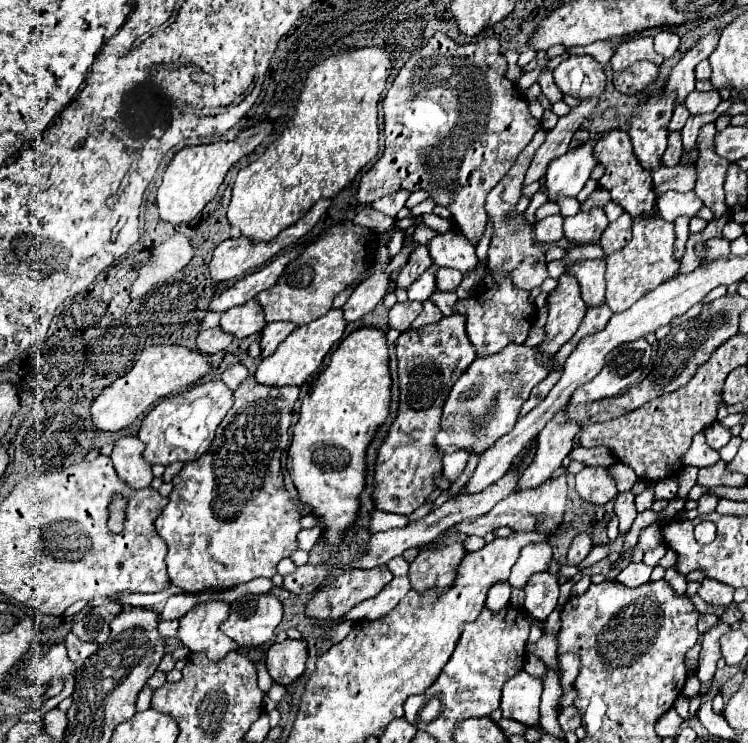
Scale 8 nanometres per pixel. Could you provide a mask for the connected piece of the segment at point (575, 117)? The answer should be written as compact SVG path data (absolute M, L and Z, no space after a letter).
M595 98L581 100L581 104L577 108L571 108L571 112L567 116L559 118L557 126L551 132L547 132L545 142L535 152L535 158L533 158L533 162L531 162L531 166L527 168L527 174L525 174L525 184L537 182L545 174L549 162L563 156L569 150L571 136L581 126L581 122L595 110L595 106L597 106Z

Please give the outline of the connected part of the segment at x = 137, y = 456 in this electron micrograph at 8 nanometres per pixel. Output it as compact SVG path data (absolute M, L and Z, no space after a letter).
M123 436L115 442L111 460L115 464L115 470L121 480L125 480L131 488L147 488L153 480L151 466L141 456L143 444L137 440L137 436Z

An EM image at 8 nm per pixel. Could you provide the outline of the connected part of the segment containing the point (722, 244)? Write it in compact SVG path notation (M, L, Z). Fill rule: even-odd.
M712 238L705 242L707 246L707 260L701 262L701 264L707 264L707 262L713 262L717 256L721 254L729 254L729 242L727 240L721 240L721 238Z

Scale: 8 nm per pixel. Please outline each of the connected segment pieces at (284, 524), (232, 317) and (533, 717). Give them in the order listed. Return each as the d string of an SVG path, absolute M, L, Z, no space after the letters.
M253 376L245 378L239 388L233 392L235 394L235 404L233 408L227 412L227 416L223 418L221 426L217 428L217 434L215 434L215 440L211 444L211 450L207 454L203 454L199 460L195 462L187 462L183 464L181 472L173 478L173 492L169 496L169 504L165 506L163 514L157 518L155 526L157 526L157 532L159 536L167 542L169 546L169 552L167 552L167 558L165 558L165 564L167 564L167 574L169 574L169 580L171 584L183 588L185 592L201 592L201 590L209 590L209 588L233 588L237 584L245 584L253 578L259 578L259 576L265 576L265 578L273 578L277 574L277 564L279 560L283 558L289 558L293 550L297 550L297 534L301 530L301 524L299 524L299 518L301 518L301 510L291 502L291 496L289 492L285 490L283 486L283 476L281 476L281 452L289 446L289 420L291 420L291 410L293 410L293 404L299 396L299 388L271 388L271 386L263 386L263 384L257 384L253 380Z
M249 300L247 304L241 304L241 306L227 310L221 316L219 328L223 332L233 334L235 338L247 338L251 334L261 332L265 324L267 322L263 316L263 308L259 304L255 304L255 300Z
M525 670L517 672L501 690L501 710L503 718L517 720L525 726L539 724L539 700L543 692L543 682Z

